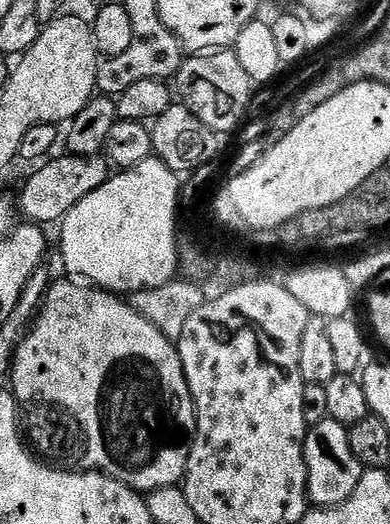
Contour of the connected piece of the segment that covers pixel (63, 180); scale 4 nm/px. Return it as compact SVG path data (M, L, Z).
M60 154L41 162L37 166L40 168L25 181L24 188L20 191L18 211L27 222L37 225L59 224L64 215L70 213L70 209L74 209L74 205L78 205L82 197L86 197L86 193L94 193L94 189L101 187L110 177L107 158Z

